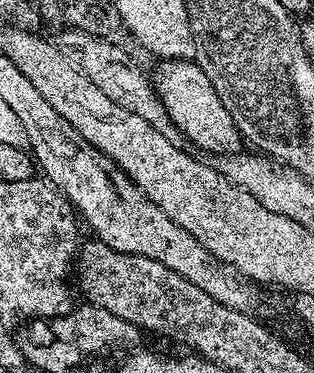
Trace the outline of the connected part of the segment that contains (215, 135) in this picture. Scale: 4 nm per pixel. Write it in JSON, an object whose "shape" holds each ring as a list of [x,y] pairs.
{"shape":[[[191,58],[166,59],[155,64],[154,86],[160,104],[166,109],[170,121],[180,130],[185,140],[193,143],[193,148],[201,147],[204,151],[215,153],[235,153],[241,150],[242,136],[236,128],[232,115],[222,105],[220,95],[214,89],[210,77]]]}

